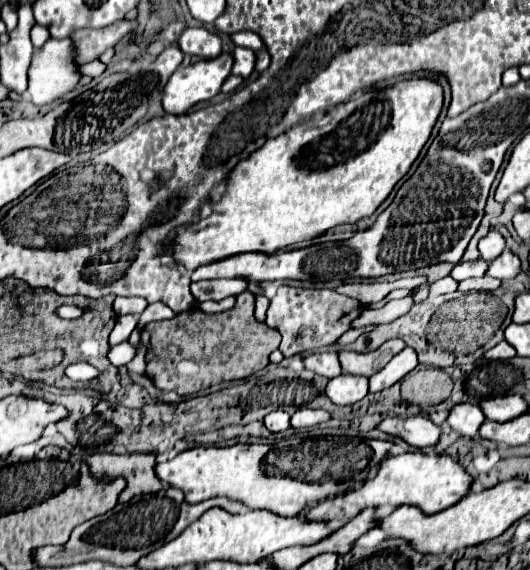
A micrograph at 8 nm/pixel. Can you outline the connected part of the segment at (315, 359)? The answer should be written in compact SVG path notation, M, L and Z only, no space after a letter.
M313 353L309 357L303 359L305 367L317 375L323 377L337 377L341 375L341 363L339 363L339 355L337 353Z

